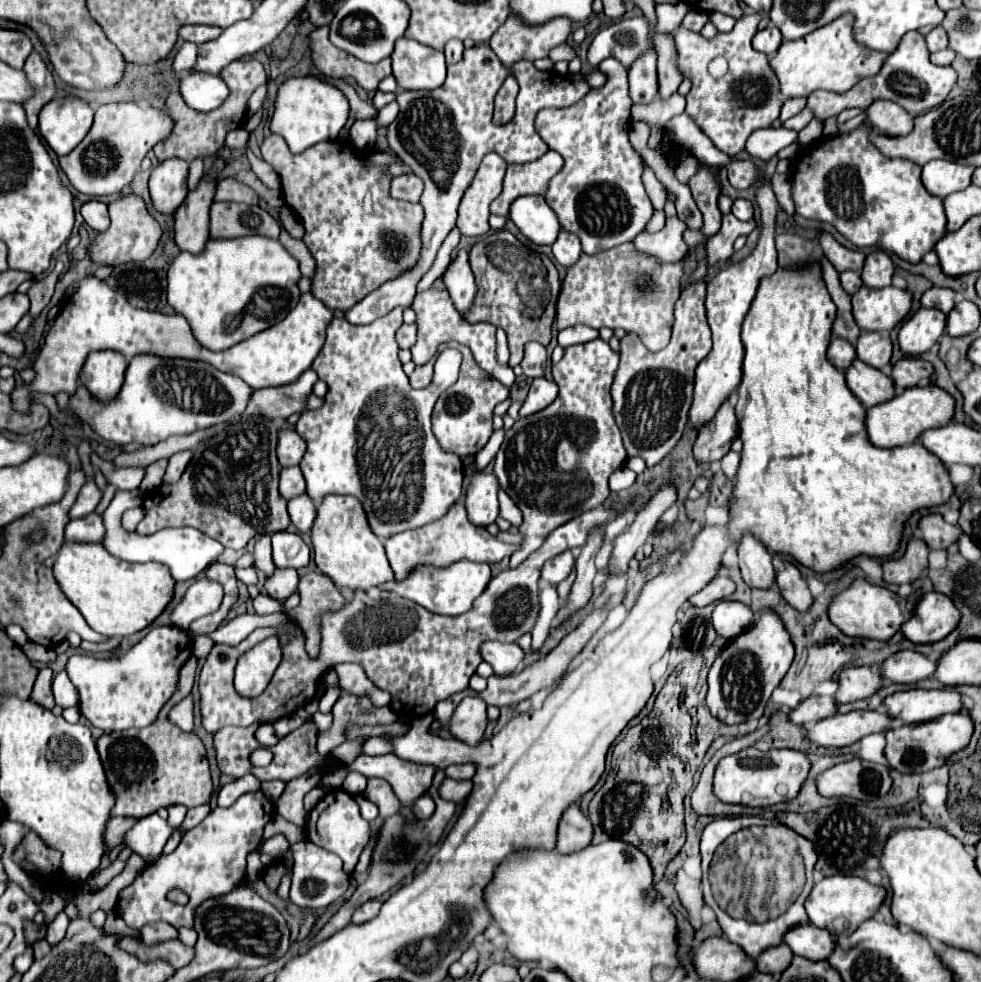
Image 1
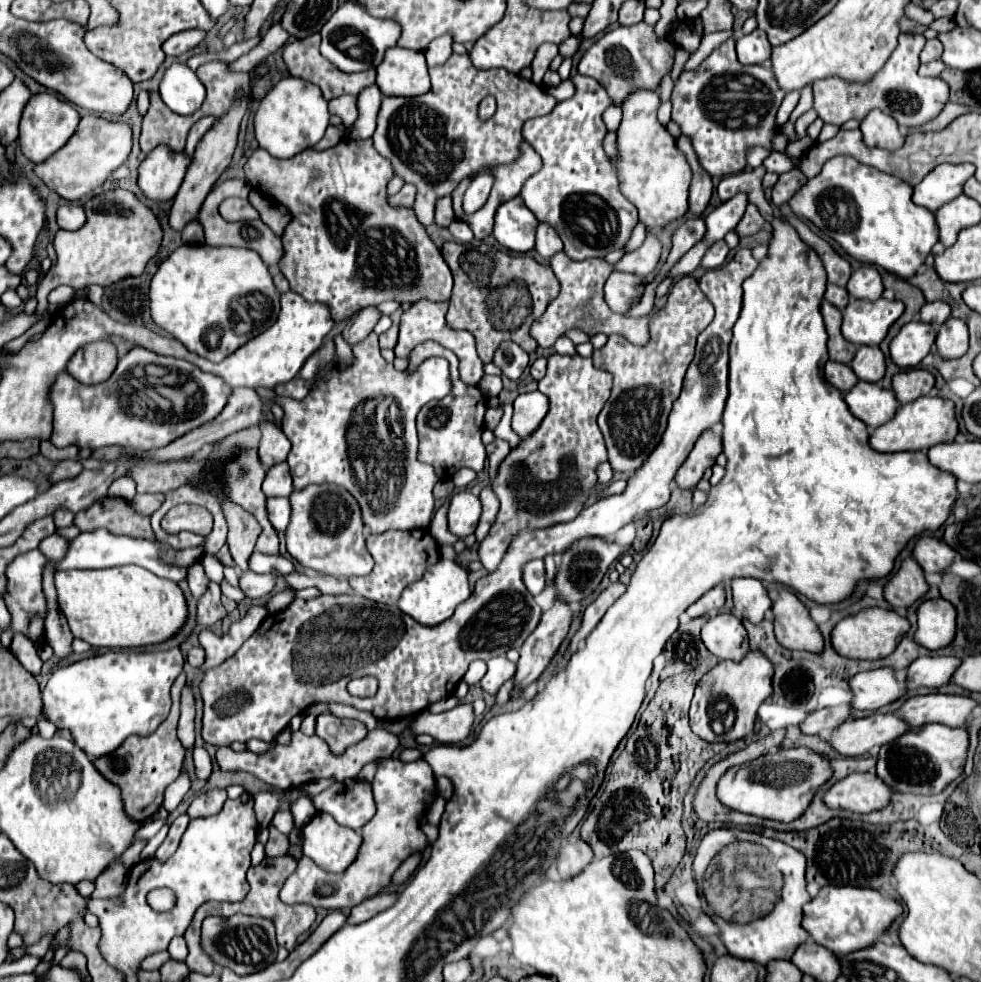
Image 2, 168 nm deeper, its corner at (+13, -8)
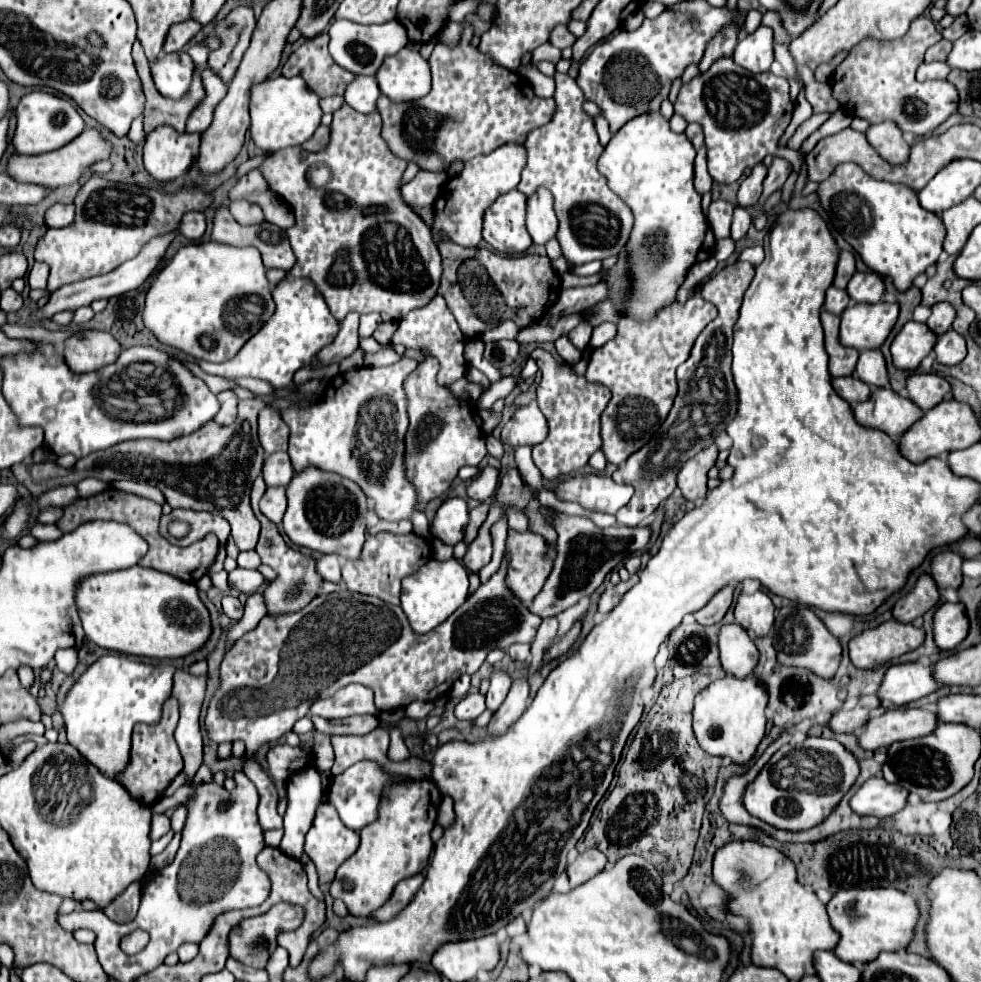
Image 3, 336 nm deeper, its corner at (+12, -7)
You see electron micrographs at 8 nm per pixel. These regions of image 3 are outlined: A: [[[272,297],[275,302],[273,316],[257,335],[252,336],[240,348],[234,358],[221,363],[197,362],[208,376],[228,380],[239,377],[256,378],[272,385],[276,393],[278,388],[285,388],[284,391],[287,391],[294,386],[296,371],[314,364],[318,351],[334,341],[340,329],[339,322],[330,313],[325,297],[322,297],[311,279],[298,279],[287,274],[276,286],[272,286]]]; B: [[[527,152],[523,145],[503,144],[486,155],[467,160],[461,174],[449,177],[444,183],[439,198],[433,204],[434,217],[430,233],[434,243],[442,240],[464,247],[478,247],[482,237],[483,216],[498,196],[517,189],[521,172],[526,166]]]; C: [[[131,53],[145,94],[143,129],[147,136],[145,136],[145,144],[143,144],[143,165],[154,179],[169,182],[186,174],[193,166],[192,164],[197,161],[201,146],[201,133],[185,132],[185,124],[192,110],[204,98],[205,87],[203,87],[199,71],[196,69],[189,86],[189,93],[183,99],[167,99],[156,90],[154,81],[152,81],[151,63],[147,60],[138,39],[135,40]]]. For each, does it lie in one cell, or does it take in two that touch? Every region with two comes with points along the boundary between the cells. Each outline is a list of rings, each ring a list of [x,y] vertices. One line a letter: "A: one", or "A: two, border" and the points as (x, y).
A: one
B: one
C: two, border (184, 132), (177, 131), (173, 127), (163, 124), (156, 126), (147, 134)

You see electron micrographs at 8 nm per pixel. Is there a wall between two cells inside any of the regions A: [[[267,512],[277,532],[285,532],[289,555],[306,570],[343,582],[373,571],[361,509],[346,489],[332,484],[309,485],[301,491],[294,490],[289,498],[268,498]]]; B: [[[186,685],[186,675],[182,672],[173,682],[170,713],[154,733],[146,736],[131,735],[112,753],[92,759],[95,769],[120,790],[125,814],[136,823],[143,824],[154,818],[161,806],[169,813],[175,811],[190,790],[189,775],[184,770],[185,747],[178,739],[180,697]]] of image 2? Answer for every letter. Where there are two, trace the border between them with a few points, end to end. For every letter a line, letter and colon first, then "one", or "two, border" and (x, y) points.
A: two, border (289, 498), (291, 513), (285, 531)
B: two, border (184, 771), (164, 790), (162, 805)

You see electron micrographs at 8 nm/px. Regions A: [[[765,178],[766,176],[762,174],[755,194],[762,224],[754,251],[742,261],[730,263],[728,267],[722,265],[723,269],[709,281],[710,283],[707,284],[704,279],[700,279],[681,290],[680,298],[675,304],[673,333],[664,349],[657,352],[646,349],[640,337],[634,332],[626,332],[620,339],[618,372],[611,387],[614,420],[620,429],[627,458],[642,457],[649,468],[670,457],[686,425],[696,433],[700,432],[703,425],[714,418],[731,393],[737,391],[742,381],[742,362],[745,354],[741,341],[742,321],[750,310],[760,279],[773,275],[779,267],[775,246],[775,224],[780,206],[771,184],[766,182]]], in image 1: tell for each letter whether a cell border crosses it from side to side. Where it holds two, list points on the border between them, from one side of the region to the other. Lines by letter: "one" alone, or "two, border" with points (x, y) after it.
A: two, border (707, 284), (704, 303), (711, 348), (694, 370), (687, 424)

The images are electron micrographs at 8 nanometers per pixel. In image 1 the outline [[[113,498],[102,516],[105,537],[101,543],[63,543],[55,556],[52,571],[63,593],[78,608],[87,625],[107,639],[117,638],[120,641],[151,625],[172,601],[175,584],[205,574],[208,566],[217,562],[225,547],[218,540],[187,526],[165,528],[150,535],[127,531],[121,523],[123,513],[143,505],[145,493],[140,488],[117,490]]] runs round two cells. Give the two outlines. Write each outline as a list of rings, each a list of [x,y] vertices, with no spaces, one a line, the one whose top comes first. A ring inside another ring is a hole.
[[[140,488],[133,489],[133,491],[117,490],[113,498],[102,516],[105,537],[102,538],[101,544],[107,553],[117,557],[118,560],[130,563],[149,563],[149,561],[164,563],[169,567],[174,580],[182,582],[205,574],[208,566],[217,562],[218,556],[225,549],[218,540],[204,535],[196,528],[187,526],[165,528],[150,535],[127,531],[121,523],[123,513],[128,509],[143,505],[145,493]]]
[[[63,543],[52,571],[63,593],[78,608],[87,625],[103,637],[119,641],[151,625],[172,601],[177,583],[164,563],[118,560],[107,553],[101,543]]]

